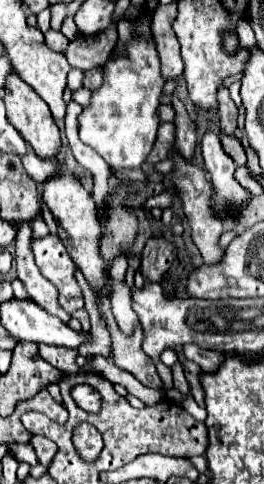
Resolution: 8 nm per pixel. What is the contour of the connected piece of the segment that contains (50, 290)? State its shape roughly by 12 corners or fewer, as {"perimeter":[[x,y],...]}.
{"perimeter":[[30,224],[16,236],[18,278],[42,310],[68,324],[56,288],[34,264]]}

